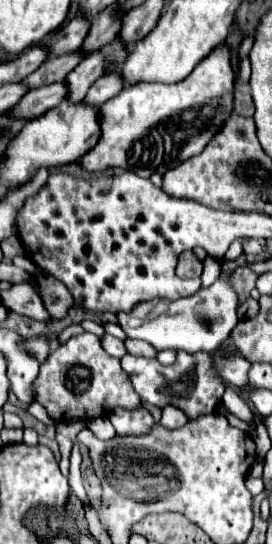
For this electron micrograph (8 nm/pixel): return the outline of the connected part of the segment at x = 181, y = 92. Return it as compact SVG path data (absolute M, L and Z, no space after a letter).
M215 49L207 55L183 81L165 85L165 83L137 83L123 89L117 97L109 99L99 109L99 141L81 157L81 167L85 171L105 171L109 167L135 169L141 177L151 177L153 173L163 173L173 161L185 161L191 155L197 155L207 145L209 137L217 133L223 121L231 113L233 103L233 67L229 61L227 49Z

